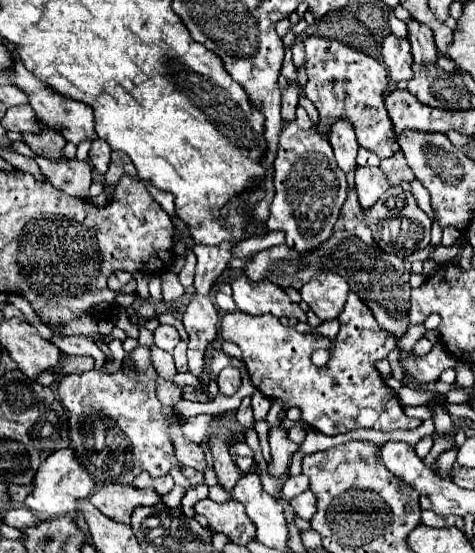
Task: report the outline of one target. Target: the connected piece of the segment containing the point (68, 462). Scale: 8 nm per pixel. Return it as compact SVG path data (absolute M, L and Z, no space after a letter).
M65 447L65 449L57 449L53 451L37 469L35 477L33 477L33 491L27 495L25 505L41 515L45 515L45 519L55 519L61 515L69 515L75 513L77 509L77 499L81 497L89 497L95 489L93 477L89 475L89 471L85 471L85 467L81 467L81 463L77 461L73 449Z

